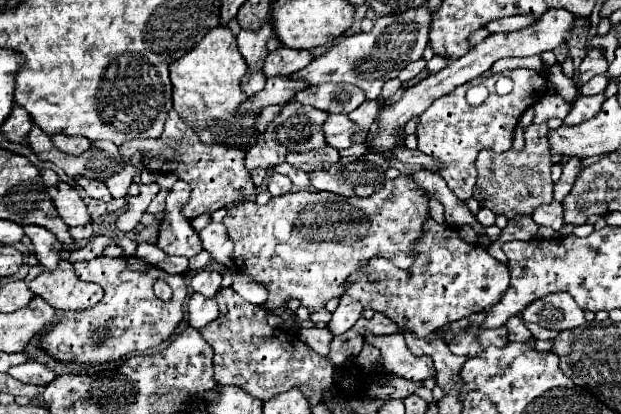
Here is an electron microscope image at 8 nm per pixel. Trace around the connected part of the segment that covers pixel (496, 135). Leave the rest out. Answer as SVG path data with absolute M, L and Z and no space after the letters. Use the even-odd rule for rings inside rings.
M512 69L496 73L488 79L474 79L456 87L452 93L436 99L420 117L420 125L416 129L418 135L418 151L434 157L438 161L438 175L448 183L448 187L456 193L460 201L468 201L472 197L476 185L476 157L482 149L504 153L512 147L514 129L520 121L520 115L534 105L542 95L546 95L546 77L534 69ZM500 75L508 75L514 81L514 89L508 95L498 95L494 91L494 83ZM474 85L486 85L490 95L478 107L468 105L466 91Z

